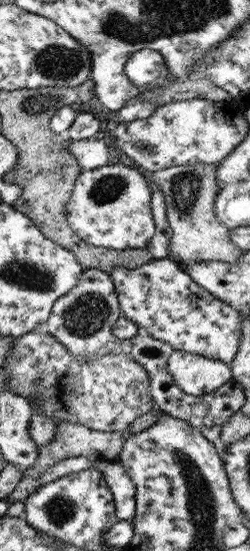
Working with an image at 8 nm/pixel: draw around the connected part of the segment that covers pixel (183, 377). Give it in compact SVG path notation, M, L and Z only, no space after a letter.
M173 351L167 363L175 385L195 398L208 397L232 379L230 364L193 353Z

